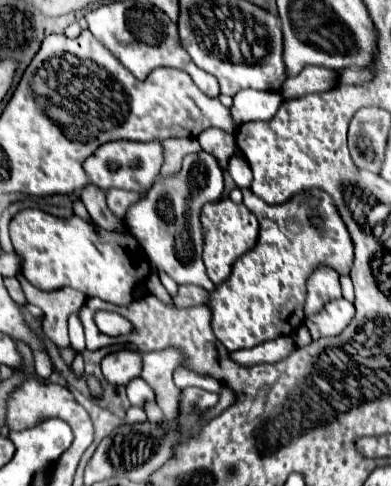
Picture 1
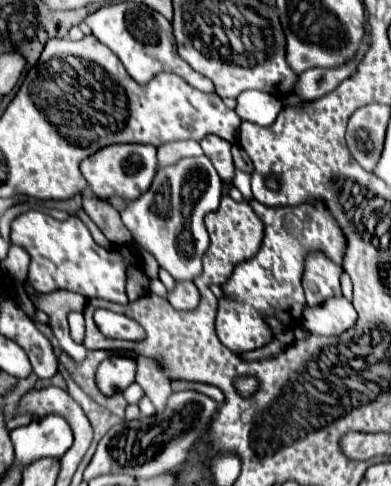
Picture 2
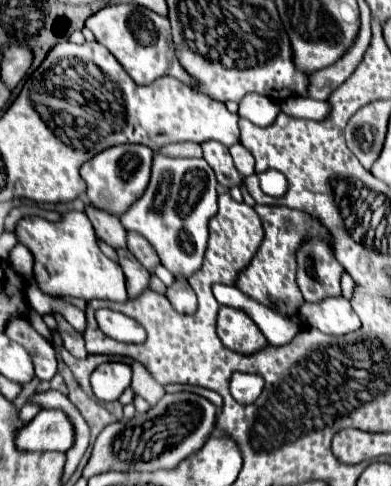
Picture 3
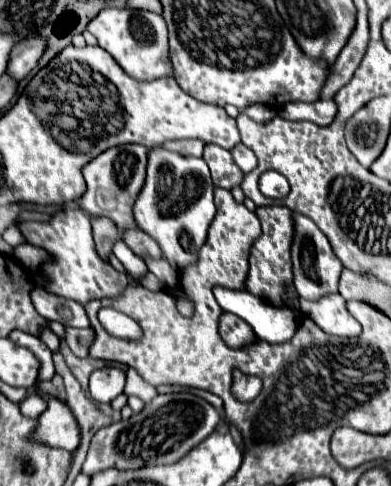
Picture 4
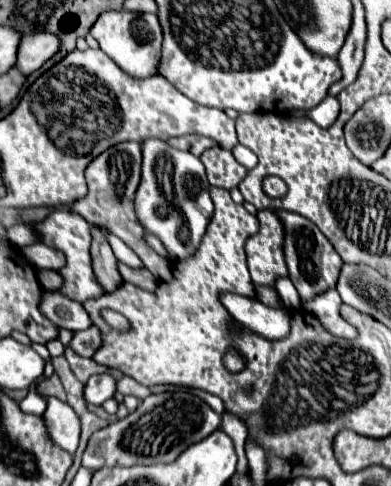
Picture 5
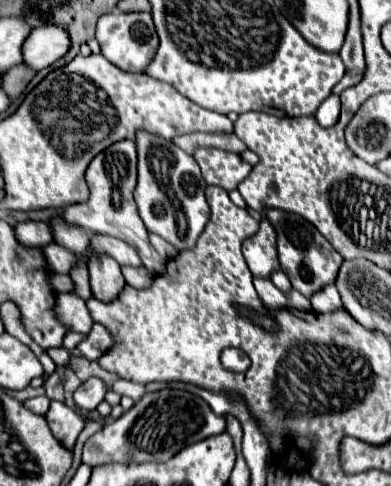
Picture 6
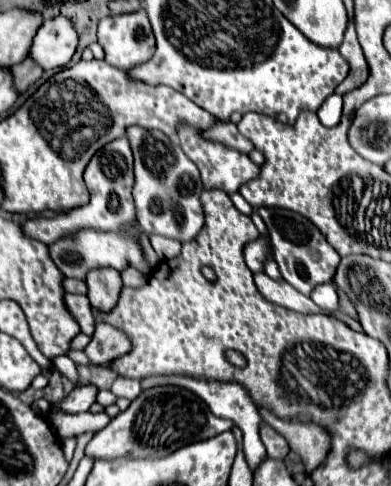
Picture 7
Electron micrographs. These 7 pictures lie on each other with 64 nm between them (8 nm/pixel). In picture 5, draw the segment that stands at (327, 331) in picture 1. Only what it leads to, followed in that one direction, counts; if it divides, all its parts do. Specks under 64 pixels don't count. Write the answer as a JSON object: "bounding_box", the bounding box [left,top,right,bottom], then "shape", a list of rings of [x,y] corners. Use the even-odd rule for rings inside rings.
{"bounding_box":[304,288,356,338],"shape":[[[330,288],[328,292],[322,292],[320,296],[314,296],[314,300],[308,300],[304,304],[304,310],[312,312],[332,334],[340,338],[356,338],[356,328],[350,326],[342,316],[340,316],[340,294],[336,288]]]}

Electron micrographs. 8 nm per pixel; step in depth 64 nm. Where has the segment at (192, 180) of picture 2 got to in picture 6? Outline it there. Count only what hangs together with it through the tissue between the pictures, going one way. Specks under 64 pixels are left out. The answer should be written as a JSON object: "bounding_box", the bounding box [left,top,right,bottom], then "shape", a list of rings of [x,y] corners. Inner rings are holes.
{"bounding_box":[134,132,210,250],"shape":[[[136,132],[136,150],[138,186],[134,190],[134,198],[146,230],[162,236],[178,250],[194,248],[210,216],[210,208],[204,196],[206,182],[196,160],[170,140],[152,136],[148,132]]]}

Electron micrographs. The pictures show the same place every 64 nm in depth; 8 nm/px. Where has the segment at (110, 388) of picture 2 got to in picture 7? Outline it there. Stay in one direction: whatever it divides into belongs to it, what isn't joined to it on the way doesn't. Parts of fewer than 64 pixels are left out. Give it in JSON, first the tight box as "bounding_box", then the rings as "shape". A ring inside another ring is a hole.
{"bounding_box":[48,386,98,414],"shape":[[[94,386],[74,388],[64,400],[52,404],[50,410],[48,410],[48,414],[52,414],[52,412],[66,412],[66,414],[86,412],[96,402],[96,390],[98,388],[94,388]]]}

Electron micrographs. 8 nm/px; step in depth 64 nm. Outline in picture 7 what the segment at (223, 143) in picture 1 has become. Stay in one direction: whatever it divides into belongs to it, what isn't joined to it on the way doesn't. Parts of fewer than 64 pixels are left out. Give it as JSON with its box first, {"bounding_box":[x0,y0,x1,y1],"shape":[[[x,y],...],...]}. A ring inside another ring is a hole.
{"bounding_box":[176,124,260,194],"shape":[[[178,124],[178,126],[176,126],[176,132],[178,132],[178,140],[180,140],[180,146],[182,146],[184,154],[198,166],[200,178],[202,178],[202,184],[204,184],[206,190],[222,188],[226,194],[234,194],[234,192],[240,190],[242,184],[246,184],[246,182],[258,178],[260,166],[254,164],[248,154],[238,152],[238,150],[234,150],[234,148],[228,148],[228,146],[224,146],[224,144],[216,144],[216,142],[204,140],[202,130],[192,128],[192,126],[188,126],[188,124]]]}

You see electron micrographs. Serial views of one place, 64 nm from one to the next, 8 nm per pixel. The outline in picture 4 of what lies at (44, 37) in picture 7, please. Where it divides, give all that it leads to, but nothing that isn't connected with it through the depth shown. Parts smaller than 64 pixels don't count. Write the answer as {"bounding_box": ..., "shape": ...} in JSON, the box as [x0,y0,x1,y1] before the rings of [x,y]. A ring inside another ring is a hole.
{"bounding_box":[8,38,46,80],"shape":[[[32,38],[32,40],[20,40],[10,56],[10,64],[8,64],[8,74],[16,80],[26,78],[32,68],[38,64],[38,60],[42,58],[46,48],[46,40],[44,38]]]}

